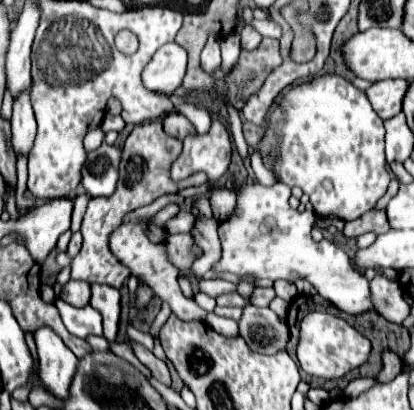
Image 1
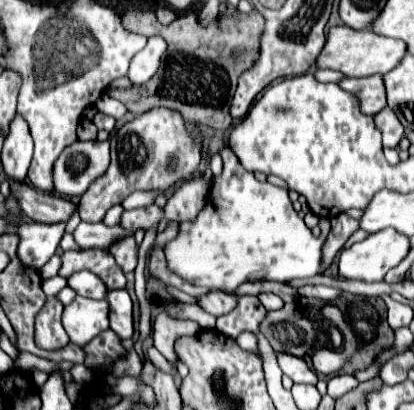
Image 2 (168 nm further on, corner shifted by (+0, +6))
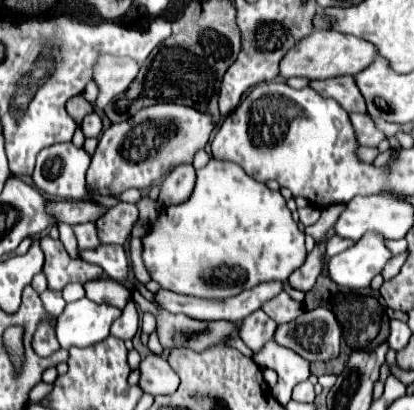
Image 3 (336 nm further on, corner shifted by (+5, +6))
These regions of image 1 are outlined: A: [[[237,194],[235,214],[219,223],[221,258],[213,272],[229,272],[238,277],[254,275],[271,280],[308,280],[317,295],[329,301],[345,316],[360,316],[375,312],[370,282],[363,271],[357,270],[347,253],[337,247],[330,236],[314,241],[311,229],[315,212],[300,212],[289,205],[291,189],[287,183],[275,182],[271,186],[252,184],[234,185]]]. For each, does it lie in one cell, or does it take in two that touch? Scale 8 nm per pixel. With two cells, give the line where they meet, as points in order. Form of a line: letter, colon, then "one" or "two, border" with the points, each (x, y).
A: one

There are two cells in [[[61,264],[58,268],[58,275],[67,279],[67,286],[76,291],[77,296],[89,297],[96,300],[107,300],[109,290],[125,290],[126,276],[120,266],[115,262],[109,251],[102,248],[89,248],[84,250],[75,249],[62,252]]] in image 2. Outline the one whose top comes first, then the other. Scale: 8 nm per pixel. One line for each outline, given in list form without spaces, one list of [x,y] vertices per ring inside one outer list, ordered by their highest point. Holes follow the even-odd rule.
[[[89,248],[78,251],[72,249],[62,252],[60,260],[58,275],[64,277],[64,279],[68,280],[73,273],[87,270],[100,277],[109,290],[125,290],[127,277],[124,276],[125,273],[122,272],[109,251],[102,248]]]
[[[87,270],[73,273],[67,280],[67,286],[74,289],[77,296],[96,300],[107,300],[109,292],[108,286],[102,282],[100,277]]]

